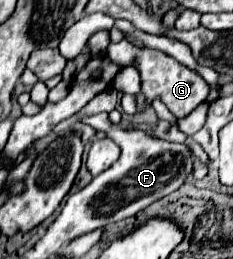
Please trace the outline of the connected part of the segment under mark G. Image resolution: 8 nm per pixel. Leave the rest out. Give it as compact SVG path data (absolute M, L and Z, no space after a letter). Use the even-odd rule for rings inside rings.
M127 38L117 42L117 44L109 44L107 48L107 56L111 62L119 64L119 66L129 66L129 64L137 64L139 72L141 72L141 92L145 96L145 106L149 108L153 104L155 98L159 98L179 120L185 118L189 112L193 112L201 102L207 100L211 86L201 78L199 72L187 68L185 64L177 62L175 58L171 58L165 52L153 50L153 48L141 48L135 46L133 42L129 42Z

